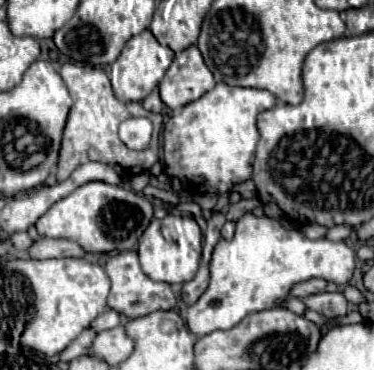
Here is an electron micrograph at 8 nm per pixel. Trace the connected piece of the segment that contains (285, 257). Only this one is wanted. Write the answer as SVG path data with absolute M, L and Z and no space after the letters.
M245 214L243 218L237 220L235 236L231 240L219 240L217 248L213 250L211 282L203 292L203 296L193 306L189 306L187 326L197 336L205 336L215 330L229 330L251 312L275 308L277 302L283 300L291 290L291 286L297 282L303 282L309 278L323 278L335 284L347 284L353 278L353 272L355 272L355 252L345 242L333 242L329 238L309 240L299 230L283 228L279 220Z

